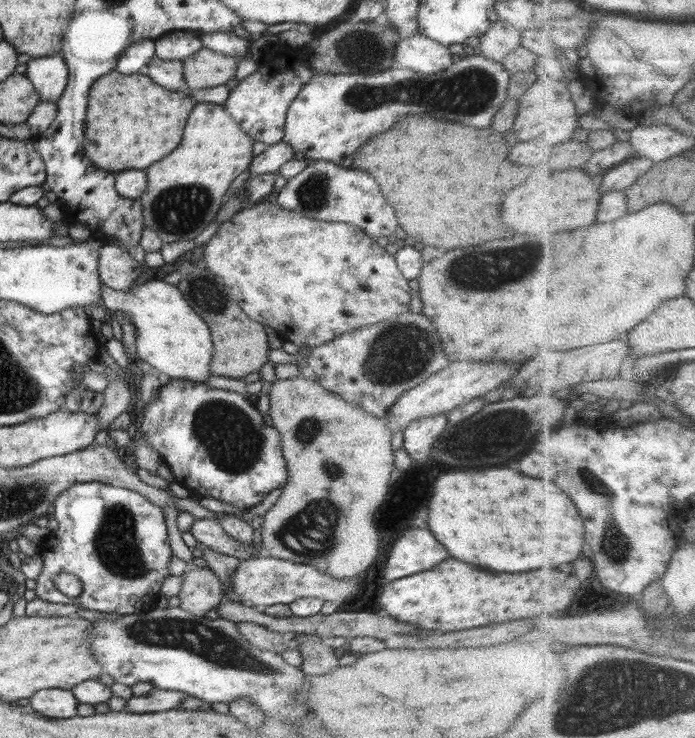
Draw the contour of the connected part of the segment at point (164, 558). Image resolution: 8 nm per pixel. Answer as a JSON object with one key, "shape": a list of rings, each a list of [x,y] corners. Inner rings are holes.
{"shape":[[[86,482],[76,483],[70,486],[70,488],[62,491],[62,493],[58,495],[58,498],[54,500],[50,516],[58,521],[58,530],[52,532],[51,537],[46,538],[38,545],[39,552],[42,554],[42,562],[44,562],[44,565],[38,579],[36,580],[36,588],[34,588],[35,596],[38,596],[40,600],[53,602],[54,604],[72,603],[78,605],[78,607],[82,609],[109,613],[117,612],[119,615],[122,613],[130,614],[139,611],[149,611],[152,606],[155,605],[155,600],[159,595],[162,583],[170,576],[168,564],[170,559],[173,557],[167,538],[167,525],[164,519],[164,514],[162,513],[162,508],[156,506],[156,504],[152,504],[152,502],[150,502],[150,500],[148,500],[145,496],[138,494],[138,492],[134,492],[134,490],[120,488],[102,482]],[[64,572],[66,572],[66,574],[74,574],[74,576],[76,576],[76,578],[80,578],[80,582],[82,582],[82,592],[80,595],[76,596],[76,598],[70,598],[69,596],[62,594],[62,592],[56,588],[56,585],[54,585],[54,579],[52,578],[54,578],[56,574],[64,574]],[[149,596],[152,597],[151,605],[146,607],[140,606],[140,603],[147,600],[146,598]]]}

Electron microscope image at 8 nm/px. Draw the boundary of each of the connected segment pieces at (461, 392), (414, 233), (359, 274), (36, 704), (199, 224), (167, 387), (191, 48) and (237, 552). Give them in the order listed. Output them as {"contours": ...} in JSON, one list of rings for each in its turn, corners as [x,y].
{"contours":[[[[452,361],[446,368],[442,368],[418,386],[406,390],[406,393],[398,398],[385,416],[388,428],[395,434],[399,430],[404,431],[414,420],[447,414],[469,400],[484,397],[491,390],[500,387],[500,384],[507,382],[514,372],[518,372],[521,364],[514,361]]],[[[410,116],[394,124],[394,128],[390,128],[386,134],[378,134],[378,138],[374,136],[368,142],[358,148],[352,166],[374,176],[384,198],[396,210],[400,228],[407,236],[414,238],[419,247],[456,250],[514,236],[514,232],[502,232],[504,224],[500,224],[500,204],[508,190],[522,184],[532,174],[532,168],[506,160],[510,144],[506,144],[502,134],[494,132],[492,128],[476,130],[464,124],[440,122],[430,116]]],[[[267,201],[248,208],[242,208],[238,213],[233,215],[229,221],[223,222],[216,234],[204,244],[202,260],[204,260],[206,268],[208,268],[212,274],[221,278],[221,281],[224,282],[226,286],[230,286],[230,297],[241,305],[242,310],[250,318],[264,326],[266,325],[270,326],[270,328],[274,328],[282,340],[294,342],[300,349],[306,346],[308,346],[308,348],[317,347],[325,342],[334,340],[334,338],[345,332],[350,332],[356,328],[370,326],[398,317],[398,315],[404,314],[410,310],[412,294],[417,294],[417,292],[410,288],[408,278],[400,272],[394,255],[390,254],[386,248],[379,246],[378,243],[376,243],[376,239],[369,237],[362,229],[346,223],[326,222],[308,218],[306,215],[286,210],[278,204],[271,204]]],[[[46,689],[30,696],[29,705],[42,716],[66,719],[77,715],[78,703],[71,690]]],[[[196,103],[189,114],[183,130],[183,138],[178,148],[168,154],[164,160],[156,162],[145,170],[148,185],[139,202],[143,206],[143,220],[146,228],[154,230],[162,242],[182,242],[193,240],[216,218],[228,188],[232,181],[249,168],[254,154],[252,146],[254,138],[246,134],[242,127],[230,114],[224,105],[214,103]]],[[[184,379],[163,381],[160,393],[150,403],[146,403],[144,420],[142,420],[142,435],[142,440],[146,440],[147,444],[150,444],[156,451],[160,452],[163,457],[163,463],[170,468],[178,483],[187,488],[191,494],[200,498],[217,498],[222,502],[229,502],[238,506],[240,510],[249,510],[249,508],[258,506],[269,492],[276,490],[276,488],[282,488],[289,478],[281,449],[281,435],[276,428],[264,424],[264,416],[257,410],[254,400],[246,399],[244,396],[230,390],[210,388],[205,382],[194,382]]],[[[176,31],[155,39],[156,57],[161,60],[184,61],[197,54],[204,46],[199,34],[193,31]]],[[[210,518],[196,519],[189,532],[196,537],[198,545],[208,546],[210,550],[238,558],[240,561],[251,559],[252,554],[257,551],[253,542],[243,544],[235,540],[221,528],[218,521]]]]}

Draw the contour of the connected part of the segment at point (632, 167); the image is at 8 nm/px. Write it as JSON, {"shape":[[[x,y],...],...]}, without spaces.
{"shape":[[[634,157],[624,164],[613,168],[602,176],[602,194],[608,191],[627,191],[646,173],[650,172],[657,162],[650,157]]]}

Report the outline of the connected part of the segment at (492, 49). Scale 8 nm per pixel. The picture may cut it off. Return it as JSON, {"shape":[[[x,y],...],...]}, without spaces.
{"shape":[[[497,21],[484,34],[479,36],[480,44],[477,53],[501,63],[515,48],[520,47],[522,29]]]}

